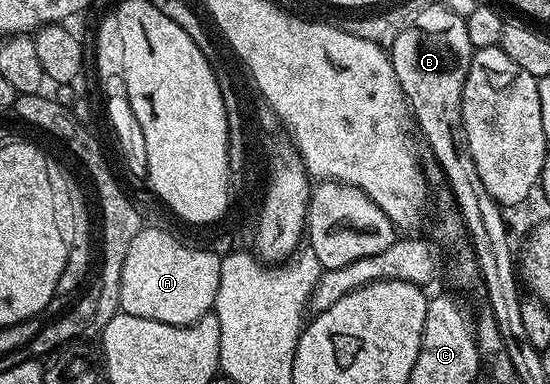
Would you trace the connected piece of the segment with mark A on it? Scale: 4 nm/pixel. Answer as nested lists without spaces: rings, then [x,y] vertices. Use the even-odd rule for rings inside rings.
[[[142,226],[135,241],[131,241],[131,249],[127,249],[127,257],[123,261],[121,311],[135,317],[147,317],[151,321],[163,321],[167,325],[191,325],[199,321],[199,317],[210,314],[219,293],[221,256],[201,247],[180,243],[171,232],[161,227]]]

